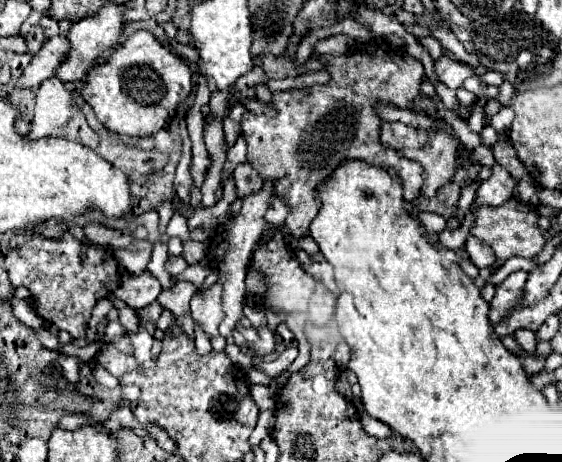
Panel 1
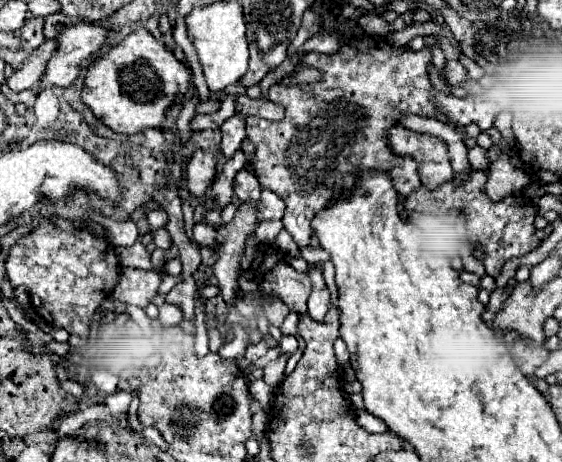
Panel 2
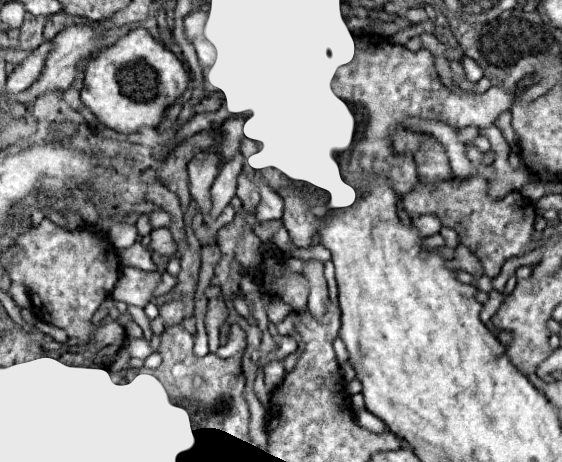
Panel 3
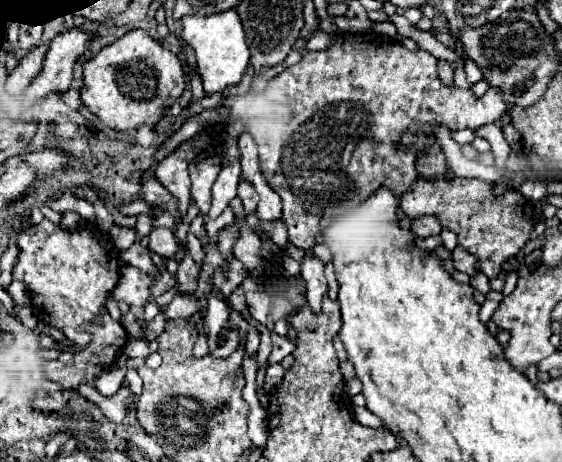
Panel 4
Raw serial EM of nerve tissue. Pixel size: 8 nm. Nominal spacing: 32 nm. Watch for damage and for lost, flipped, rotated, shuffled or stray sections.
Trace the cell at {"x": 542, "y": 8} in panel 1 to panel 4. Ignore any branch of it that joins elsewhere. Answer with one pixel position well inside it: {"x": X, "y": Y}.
{"x": 561, "y": 6}

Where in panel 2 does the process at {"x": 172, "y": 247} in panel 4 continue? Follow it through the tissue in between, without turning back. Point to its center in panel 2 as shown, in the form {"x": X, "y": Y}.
{"x": 162, "y": 240}

